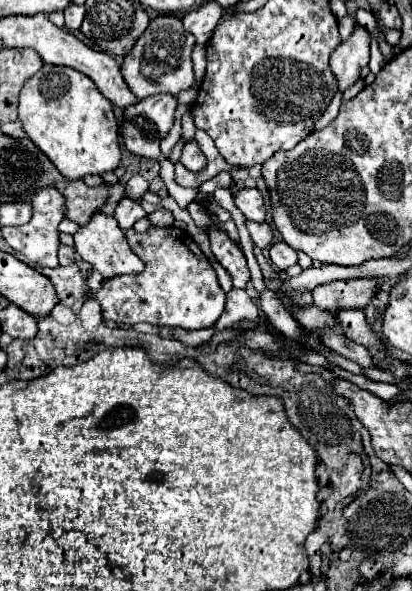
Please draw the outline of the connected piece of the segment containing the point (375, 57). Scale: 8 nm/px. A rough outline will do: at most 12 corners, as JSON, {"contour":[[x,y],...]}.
{"contour":[[371,35],[368,66],[373,74],[379,73],[385,62],[378,42]]}

